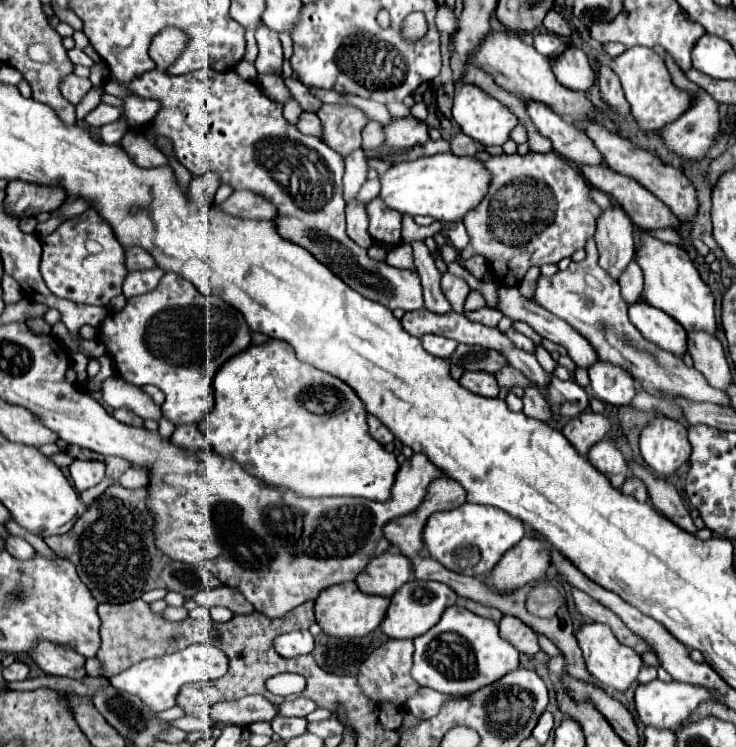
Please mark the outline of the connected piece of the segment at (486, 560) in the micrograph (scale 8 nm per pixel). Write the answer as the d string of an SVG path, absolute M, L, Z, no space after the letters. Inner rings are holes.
M466 502L448 512L432 514L424 530L424 546L430 552L430 556L448 570L466 576L478 576L478 574L488 576L496 566L496 562L502 558L502 554L514 548L522 538L524 538L522 520L508 516L498 508L480 506L472 502Z

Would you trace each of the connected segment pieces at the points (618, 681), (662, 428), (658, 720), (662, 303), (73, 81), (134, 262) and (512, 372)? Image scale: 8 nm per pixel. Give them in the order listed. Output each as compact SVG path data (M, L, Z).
M594 622L594 624L584 624L584 626L576 632L576 640L578 640L578 644L580 644L582 652L584 652L584 660L586 660L588 672L592 674L592 678L594 678L596 682L600 682L600 686L602 686L604 690L608 690L608 692L612 692L612 690L624 692L624 690L630 688L632 682L636 682L638 672L640 672L640 668L642 668L642 658L640 658L640 654L634 652L632 648L620 644L620 642L614 638L612 630L610 630L606 624L598 624L598 622Z
M656 418L654 422L650 422L640 436L640 452L642 458L646 462L646 466L660 478L668 478L674 476L678 472L678 468L682 466L682 462L686 462L690 458L692 446L686 438L686 428L674 420L668 418Z
M652 680L648 684L640 684L636 688L636 698L634 698L634 704L636 704L636 712L638 712L638 718L644 726L652 726L652 728L658 728L658 730L674 730L678 728L688 716L690 712L704 700L710 698L710 692L708 690L702 690L700 686L690 686L690 684L684 684L684 682L662 682L662 680Z
M642 234L642 246L638 248L636 262L644 272L642 298L650 306L660 308L662 312L670 314L674 320L678 320L686 328L686 332L706 332L706 334L716 336L718 324L716 324L714 296L708 284L702 282L686 250L682 250L676 244L666 244L656 238L650 238L648 234Z
M74 74L66 76L64 82L62 82L62 86L60 86L62 96L64 96L68 102L72 102L74 106L80 104L80 100L86 96L86 92L88 92L90 88L92 88L92 84L90 84L88 78L78 78L78 76L74 76Z
M128 246L124 250L124 256L126 256L126 268L130 272L132 270L146 270L146 268L154 266L154 258L140 246Z
M504 364L502 370L496 372L496 380L498 380L498 386L500 388L506 388L506 390L512 390L514 386L520 386L520 388L536 388L536 384L526 378L518 368L510 366L510 364Z

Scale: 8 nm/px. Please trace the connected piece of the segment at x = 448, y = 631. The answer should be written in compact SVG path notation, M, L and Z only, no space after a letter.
M450 606L434 628L414 640L414 646L412 678L420 686L430 686L442 694L478 690L490 682L496 682L506 672L516 670L520 664L520 652L498 634L496 622L476 616L460 606Z

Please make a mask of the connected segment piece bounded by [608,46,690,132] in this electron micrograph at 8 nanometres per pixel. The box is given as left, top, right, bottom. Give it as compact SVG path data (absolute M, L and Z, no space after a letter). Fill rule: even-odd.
M646 46L628 48L624 54L612 58L608 66L620 78L626 100L632 106L632 116L642 132L652 132L656 130L656 126L664 126L666 122L672 122L674 118L678 118L678 114L682 114L682 110L686 110L686 102L690 102L690 94L682 94L682 90L678 90L672 84L664 60L652 48Z

